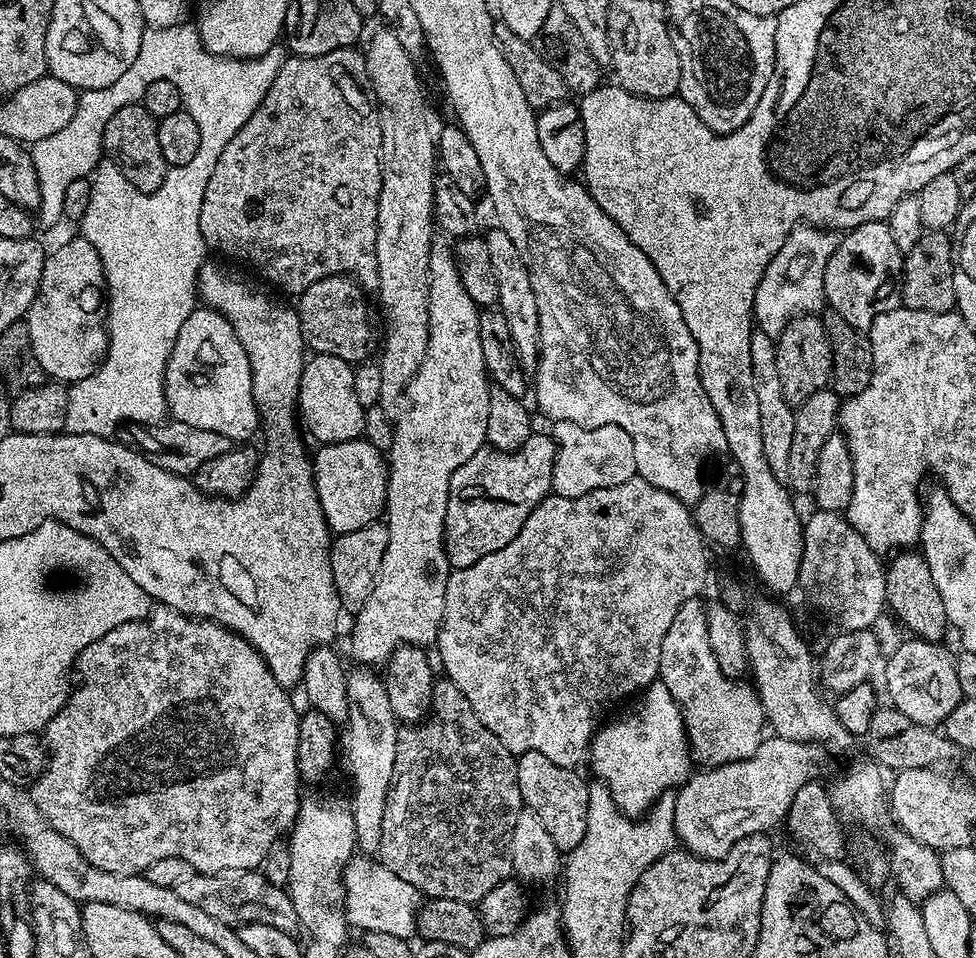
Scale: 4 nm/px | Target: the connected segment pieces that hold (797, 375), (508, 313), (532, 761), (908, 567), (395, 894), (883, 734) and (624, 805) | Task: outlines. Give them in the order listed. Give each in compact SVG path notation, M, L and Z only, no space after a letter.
M816 314L793 316L789 324L775 337L778 378L782 382L782 394L786 402L798 406L810 398L810 394L829 387L832 378L834 349L832 338L824 326L823 319Z
M492 226L489 232L483 233L486 242L486 254L490 254L490 266L494 270L494 282L498 282L498 300L497 305L506 318L507 325L510 326L511 338L514 339L514 346L518 354L520 365L526 372L535 371L539 364L540 356L540 323L538 322L538 304L530 282L530 274L526 262L522 258L522 254L518 254L518 246L514 246L514 242L510 238L510 234L506 234L506 230L502 230L499 226Z
M537 752L519 753L516 769L518 770L518 790L524 799L524 808L533 812L546 826L546 834L554 841L554 846L561 854L575 850L578 842L582 842L582 834L586 834L586 814L588 813L588 785L579 771L558 766L558 762L550 762L546 754Z
M901 550L889 560L892 561L887 561L884 577L886 578L886 604L891 615L907 631L909 628L912 631L909 633L913 637L943 641L944 631L949 631L950 628L946 618L946 606L942 602L942 594L938 594L934 574L930 574L930 566L924 560L923 555L916 550Z
M356 858L343 869L342 911L360 930L382 930L384 934L394 934L397 938L408 940L416 931L416 914L421 900L421 893L410 886L410 882L402 882L398 874L379 862L364 865Z
M891 706L877 707L874 718L870 718L870 730L866 737L866 743L868 743L867 755L871 757L873 761L881 769L889 770L893 773L901 772L902 770L914 770L915 768L934 768L937 766L948 766L952 759L958 755L958 749L956 745L952 744L946 739L936 728L927 728L922 726L918 722L914 722L910 718L906 718L906 714L902 714L897 708Z
M659 682L648 685L643 692L639 693L636 702L629 716L620 716L613 724L605 723L593 736L590 765L592 764L593 770L596 771L595 779L608 787L620 811L626 816L640 818L655 804L662 793L673 791L688 779L690 736L686 731L684 713L681 712L679 704L672 699L666 685Z

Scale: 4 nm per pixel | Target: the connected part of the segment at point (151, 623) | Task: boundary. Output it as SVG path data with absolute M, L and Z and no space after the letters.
M156 606L145 619L126 622L102 634L98 642L90 642L90 646L80 652L74 668L77 673L80 671L80 685L69 691L68 701L42 730L47 760L44 772L30 786L34 806L42 810L46 822L50 822L58 834L70 838L70 842L74 842L74 846L78 846L80 853L98 866L98 870L106 870L110 874L144 874L161 858L186 858L197 873L259 869L268 851L275 846L276 839L291 833L292 823L300 809L302 781L296 759L301 713L296 712L292 705L289 689L276 681L268 669L267 660L255 646L215 620L183 616L173 608Z

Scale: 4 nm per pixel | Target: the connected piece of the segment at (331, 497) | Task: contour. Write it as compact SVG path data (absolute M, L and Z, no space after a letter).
M368 438L322 444L315 450L316 493L329 529L339 534L377 523L388 502L388 466L382 452Z

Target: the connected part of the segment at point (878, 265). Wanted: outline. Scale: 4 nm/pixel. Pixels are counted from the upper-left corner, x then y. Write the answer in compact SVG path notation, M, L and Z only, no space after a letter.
M882 220L866 222L845 231L840 245L826 262L824 299L827 307L842 314L852 328L867 330L878 313L885 311L888 295L897 291L901 276L902 253L894 242L889 225Z

